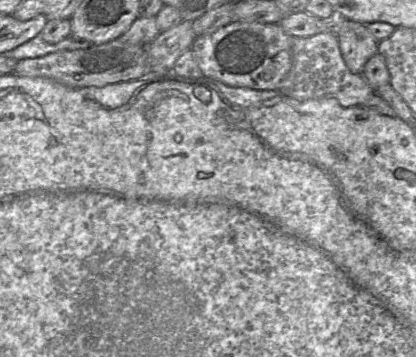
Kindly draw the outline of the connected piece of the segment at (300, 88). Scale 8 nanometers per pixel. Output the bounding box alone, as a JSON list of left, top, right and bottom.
[277,29,374,107]

